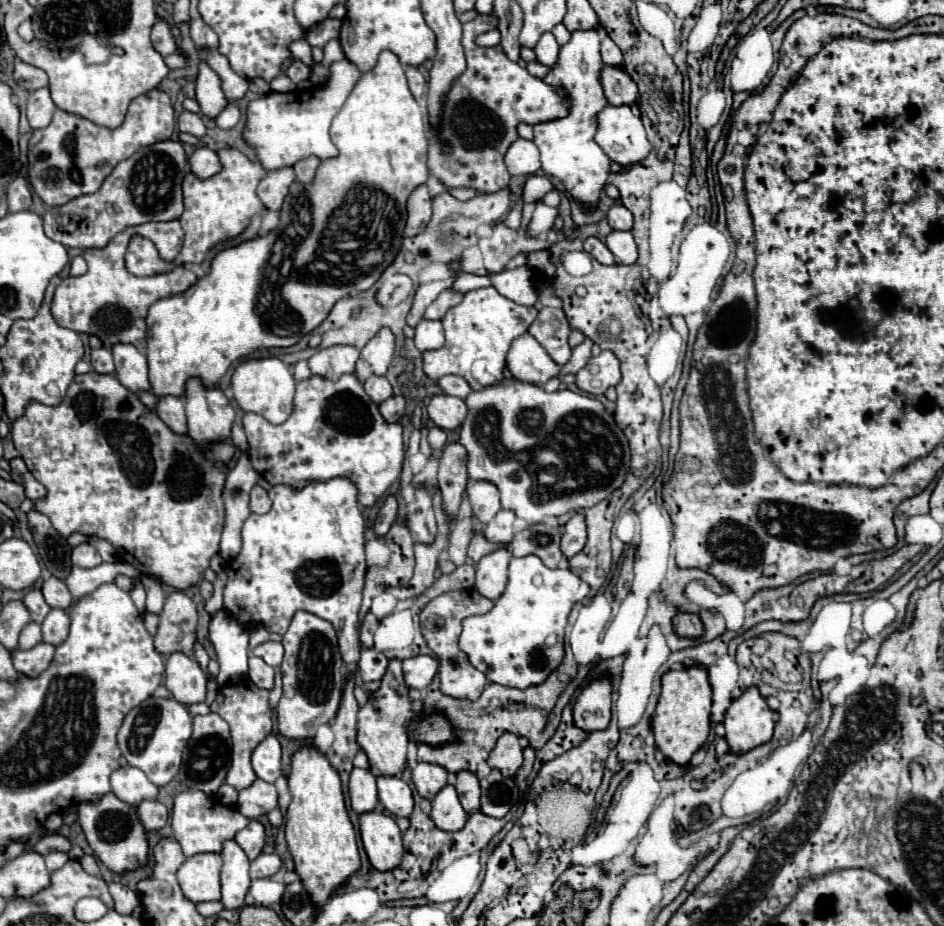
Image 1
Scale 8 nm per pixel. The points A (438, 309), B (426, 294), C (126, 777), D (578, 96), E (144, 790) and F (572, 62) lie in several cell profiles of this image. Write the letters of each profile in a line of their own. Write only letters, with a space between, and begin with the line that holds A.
A
B
C E
D F

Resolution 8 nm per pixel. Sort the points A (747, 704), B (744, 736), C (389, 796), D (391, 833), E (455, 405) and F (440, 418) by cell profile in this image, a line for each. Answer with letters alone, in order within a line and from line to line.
A B
C
D
E F

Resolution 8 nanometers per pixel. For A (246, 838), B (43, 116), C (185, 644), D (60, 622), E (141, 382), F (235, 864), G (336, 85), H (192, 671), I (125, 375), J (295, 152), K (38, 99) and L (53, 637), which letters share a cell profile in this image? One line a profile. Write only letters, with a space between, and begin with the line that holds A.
A
B K
C
D L
E I
F
G J
H

